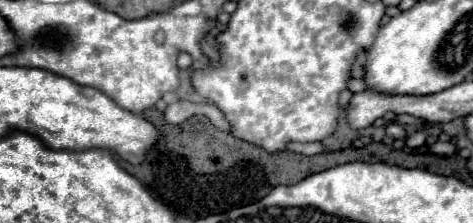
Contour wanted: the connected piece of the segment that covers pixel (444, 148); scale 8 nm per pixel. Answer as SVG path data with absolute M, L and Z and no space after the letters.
M435 142L433 146L429 146L429 150L439 156L451 156L455 152L455 142Z

